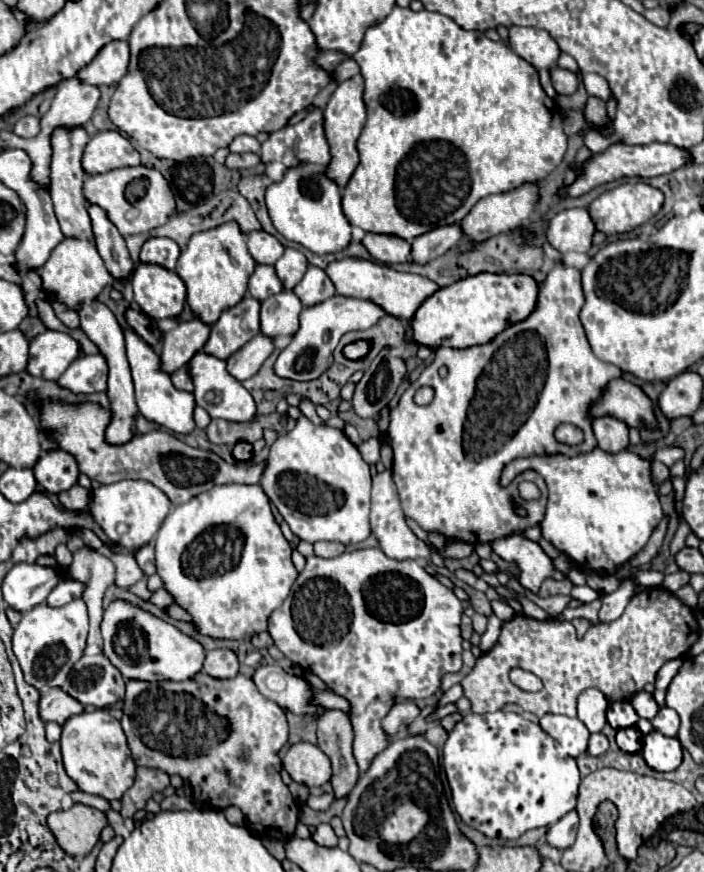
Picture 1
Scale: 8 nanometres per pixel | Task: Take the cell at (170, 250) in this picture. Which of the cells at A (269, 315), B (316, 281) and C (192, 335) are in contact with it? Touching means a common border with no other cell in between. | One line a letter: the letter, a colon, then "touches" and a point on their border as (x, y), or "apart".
A: apart
B: apart
C: apart

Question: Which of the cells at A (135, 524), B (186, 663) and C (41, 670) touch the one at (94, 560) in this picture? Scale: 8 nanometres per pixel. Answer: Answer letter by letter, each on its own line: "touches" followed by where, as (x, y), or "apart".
A: apart
B: touches (99, 628)
C: touches (89, 620)

